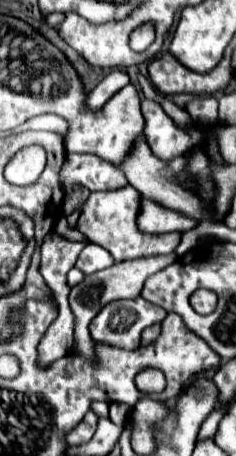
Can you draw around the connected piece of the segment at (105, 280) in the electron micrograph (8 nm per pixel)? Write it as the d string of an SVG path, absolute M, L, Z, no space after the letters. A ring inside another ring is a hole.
M176 253L170 255L158 255L158 257L142 257L142 259L132 259L132 261L122 261L122 263L114 263L108 269L96 271L92 275L86 275L82 283L78 283L76 287L72 287L70 291L70 307L72 313L76 315L76 331L74 331L74 349L78 353L82 353L84 357L94 357L94 341L88 333L88 323L92 321L92 317L110 301L116 299L134 299L140 295L144 281L148 277L152 277L154 273L158 273L160 269L172 265L176 261Z

